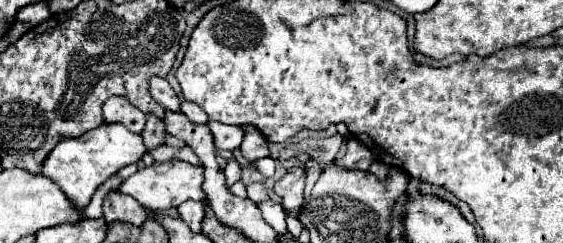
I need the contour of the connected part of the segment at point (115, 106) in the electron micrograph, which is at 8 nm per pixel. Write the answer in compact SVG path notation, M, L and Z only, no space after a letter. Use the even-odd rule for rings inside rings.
M124 96L108 98L108 102L104 102L102 106L102 114L106 122L124 124L130 132L136 132L136 134L142 132L146 124L146 116L140 114L140 110L136 110L134 106L130 106L130 102Z

